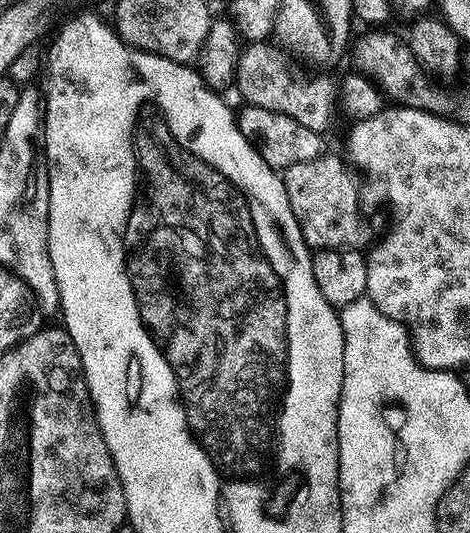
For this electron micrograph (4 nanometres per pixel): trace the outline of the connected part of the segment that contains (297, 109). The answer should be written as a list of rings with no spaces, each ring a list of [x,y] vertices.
[[[265,41],[241,47],[236,75],[236,90],[242,93],[241,101],[268,112],[280,112],[280,116],[292,116],[292,120],[304,124],[304,128],[312,128],[312,132],[325,135],[334,118],[334,106],[336,110],[336,82],[326,74],[301,78],[270,45]]]

